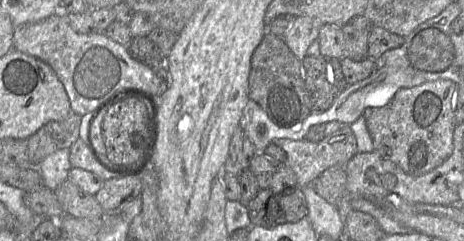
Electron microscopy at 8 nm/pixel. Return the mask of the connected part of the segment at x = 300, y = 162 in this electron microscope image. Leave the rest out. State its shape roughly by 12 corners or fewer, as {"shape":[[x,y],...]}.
{"shape":[[350,125],[318,142],[272,142],[286,152],[299,188],[357,153]]}

